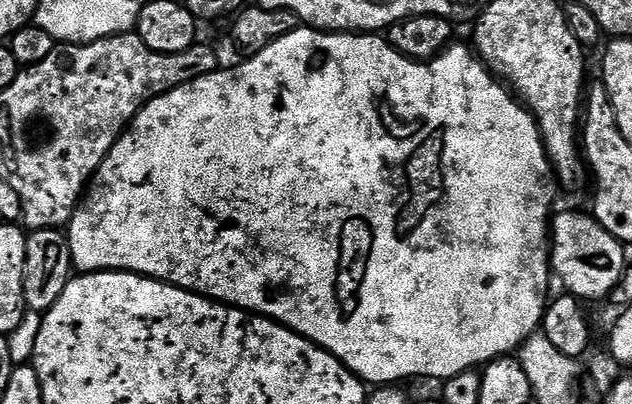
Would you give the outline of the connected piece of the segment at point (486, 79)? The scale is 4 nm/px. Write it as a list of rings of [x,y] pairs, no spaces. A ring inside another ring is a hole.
[[[301,25],[295,31],[286,33],[286,37],[278,37],[274,45],[266,45],[266,49],[262,49],[257,55],[245,58],[243,61],[245,63],[238,64],[236,68],[225,66],[206,77],[198,77],[186,85],[176,87],[173,91],[167,91],[165,95],[151,99],[137,113],[136,118],[121,135],[120,140],[110,149],[110,153],[93,175],[86,194],[81,198],[76,210],[72,212],[72,220],[68,222],[66,234],[72,254],[72,266],[77,272],[131,271],[133,275],[147,275],[149,279],[159,279],[161,283],[168,283],[171,287],[181,287],[183,291],[192,291],[195,295],[203,295],[216,300],[217,303],[226,303],[229,307],[238,307],[263,315],[266,319],[273,319],[275,323],[296,331],[304,339],[309,339],[311,343],[317,343],[368,385],[371,383],[376,383],[372,385],[396,385],[401,382],[399,379],[437,379],[437,381],[453,379],[467,371],[483,368],[496,359],[503,359],[505,356],[519,352],[520,346],[531,335],[541,330],[544,309],[550,302],[550,294],[548,295],[550,220],[554,214],[552,206],[556,203],[558,180],[552,169],[552,161],[548,158],[548,151],[544,147],[544,138],[540,136],[540,127],[531,111],[493,74],[488,64],[481,60],[471,46],[463,47],[459,41],[456,41],[445,47],[439,55],[430,60],[421,61],[403,55],[401,51],[397,51],[395,47],[388,44],[387,38],[376,33],[329,33]]]

